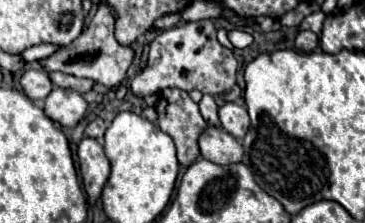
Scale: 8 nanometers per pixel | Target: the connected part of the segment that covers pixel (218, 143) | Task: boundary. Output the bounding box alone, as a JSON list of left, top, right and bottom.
[199,126,243,166]

